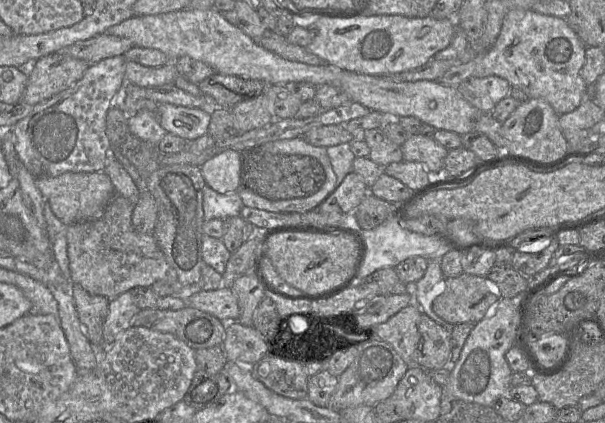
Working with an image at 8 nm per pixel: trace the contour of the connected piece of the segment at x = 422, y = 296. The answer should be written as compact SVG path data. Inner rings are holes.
M428 261L424 276L412 286L413 299L423 314L427 315L448 332L452 332L454 325L441 319L432 310L433 300L445 290L445 286L446 278L441 271L440 261Z

